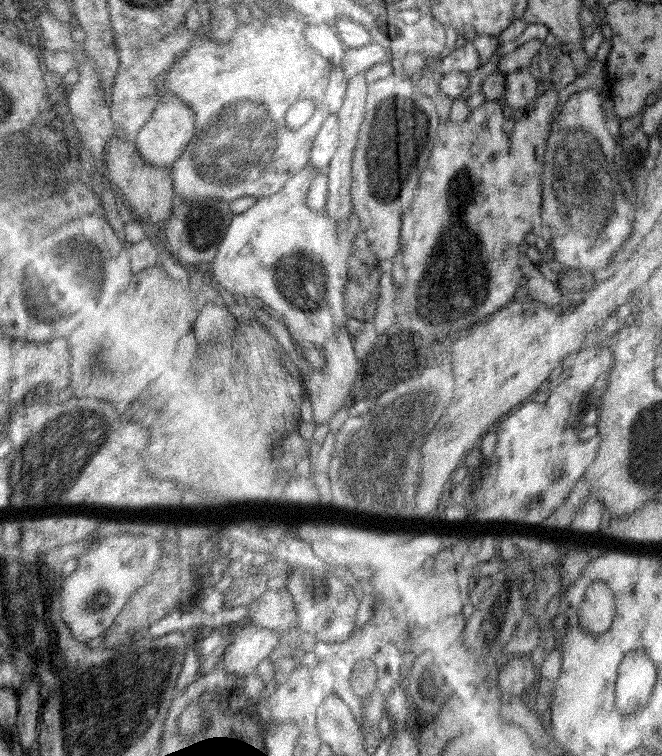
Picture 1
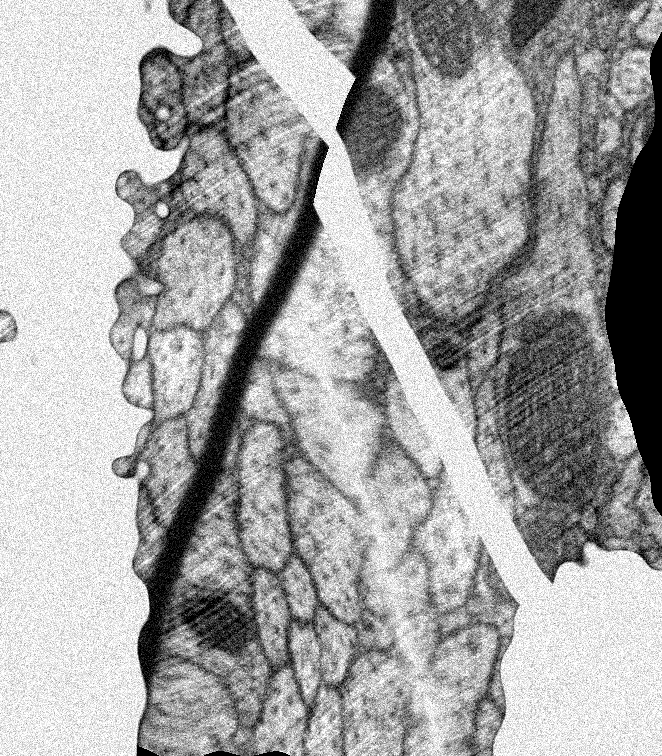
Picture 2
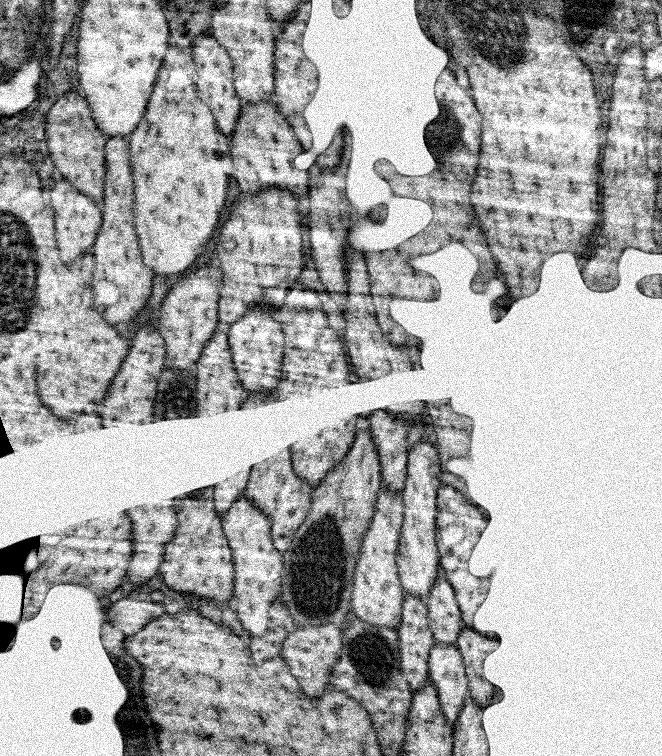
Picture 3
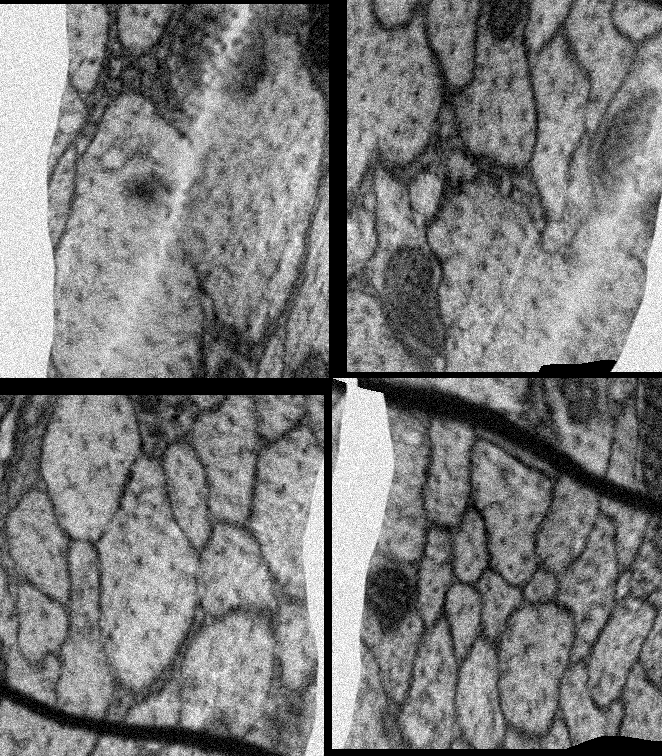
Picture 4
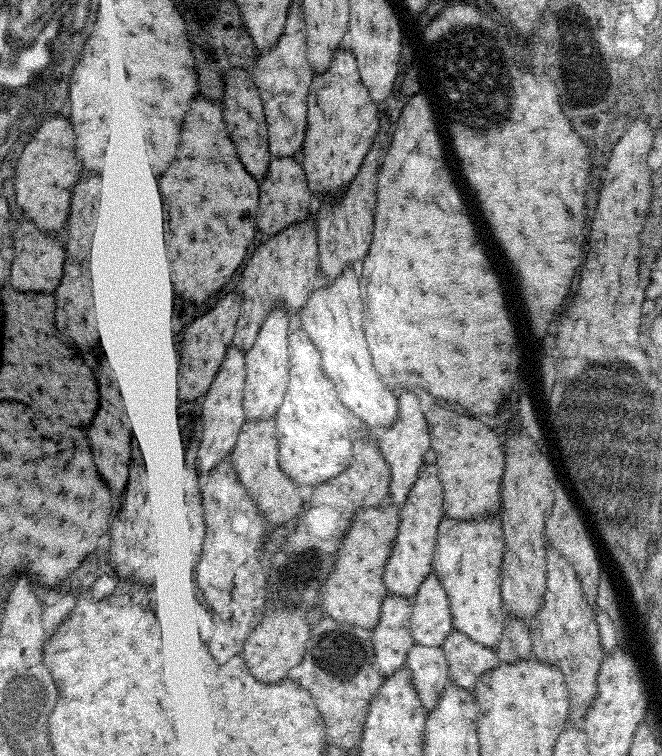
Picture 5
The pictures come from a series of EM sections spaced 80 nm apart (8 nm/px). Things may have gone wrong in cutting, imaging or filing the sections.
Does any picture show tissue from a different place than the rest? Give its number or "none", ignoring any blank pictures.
1

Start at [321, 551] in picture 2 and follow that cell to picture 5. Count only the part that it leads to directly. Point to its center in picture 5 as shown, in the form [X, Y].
[469, 553]

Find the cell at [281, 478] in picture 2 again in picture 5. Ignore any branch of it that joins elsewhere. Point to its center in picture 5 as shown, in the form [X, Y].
[409, 563]

